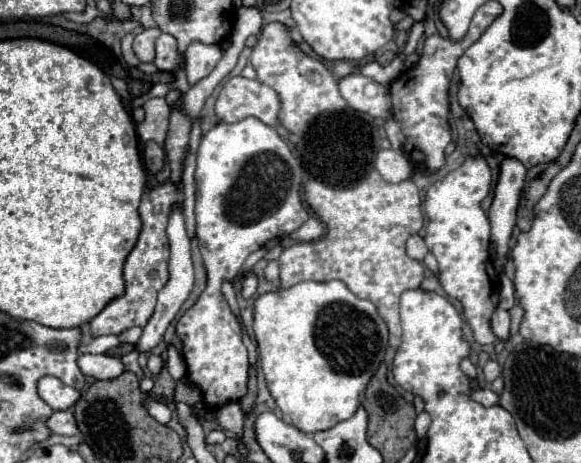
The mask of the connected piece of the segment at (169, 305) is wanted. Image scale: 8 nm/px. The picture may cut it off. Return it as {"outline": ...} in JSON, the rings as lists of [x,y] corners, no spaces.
{"outline":[[[173,204],[171,216],[169,216],[169,224],[167,224],[167,238],[169,238],[169,250],[171,250],[171,258],[169,258],[169,282],[159,290],[157,296],[157,306],[153,310],[153,316],[149,318],[147,326],[143,328],[143,336],[139,338],[137,346],[141,352],[147,352],[151,348],[155,348],[161,342],[163,332],[167,330],[167,326],[171,324],[171,320],[177,316],[177,312],[181,310],[183,302],[187,300],[191,288],[193,288],[193,264],[191,264],[191,250],[189,250],[189,236],[185,230],[185,218],[183,218],[183,208],[181,204]]]}

